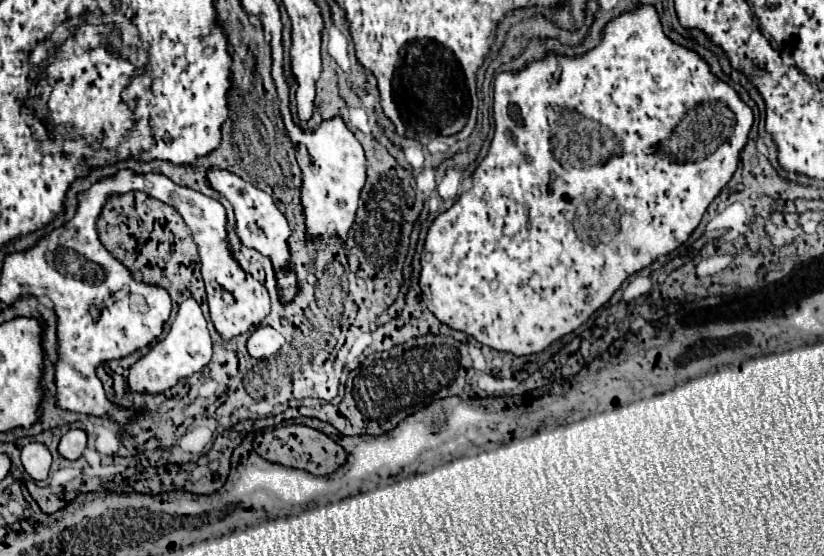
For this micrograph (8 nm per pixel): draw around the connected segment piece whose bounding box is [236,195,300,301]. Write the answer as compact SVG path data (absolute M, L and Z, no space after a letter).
M272 195L256 197L256 213L246 213L246 209L250 209L250 207L244 205L244 203L240 203L240 207L236 205L236 231L242 239L242 243L256 249L256 251L260 251L264 257L268 257L272 261L280 299L282 301L294 301L296 295L300 293L300 287L298 287L298 277L292 269L292 257L290 257L290 245L288 245L288 237L292 235L292 229L286 221L284 213L278 209Z

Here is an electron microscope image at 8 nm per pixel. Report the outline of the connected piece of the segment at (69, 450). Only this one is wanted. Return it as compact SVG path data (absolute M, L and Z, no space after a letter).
M70 429L68 433L62 435L58 451L66 459L80 459L86 449L86 441L88 441L88 437L82 429Z

